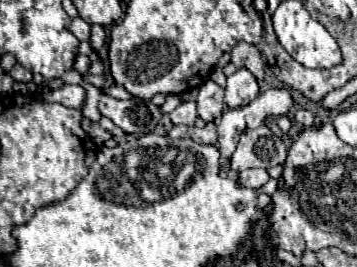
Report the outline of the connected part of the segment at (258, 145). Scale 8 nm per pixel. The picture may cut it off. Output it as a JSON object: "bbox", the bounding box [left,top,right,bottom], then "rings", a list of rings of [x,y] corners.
{"bbox":[231,125,287,171],"rings":[[[261,125],[257,129],[247,129],[239,143],[237,149],[231,157],[231,169],[233,171],[245,171],[245,169],[255,169],[255,167],[273,167],[281,165],[287,157],[287,147],[283,141],[269,131],[269,127]]]}

